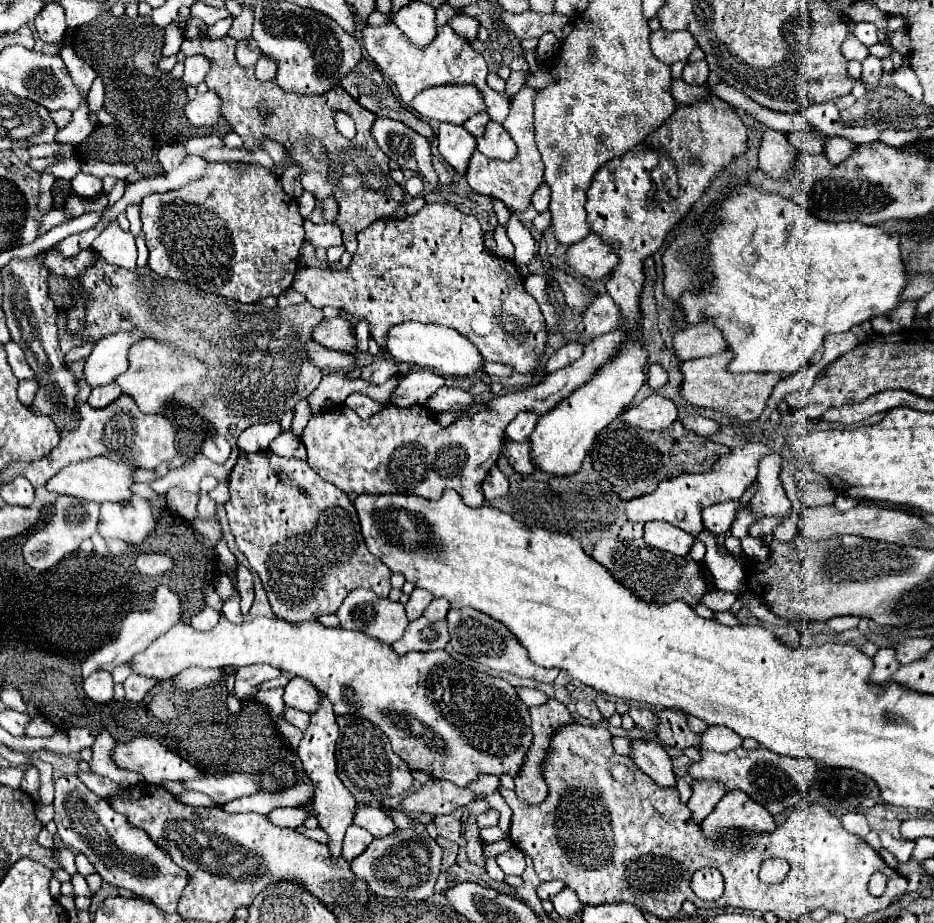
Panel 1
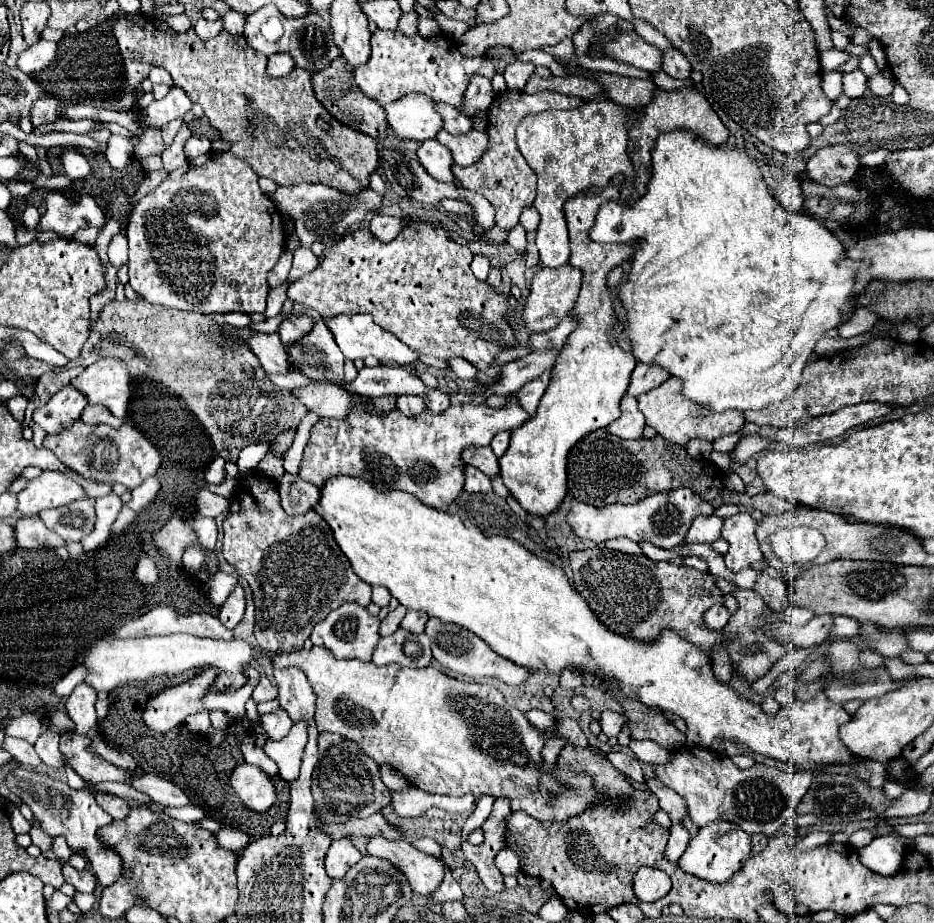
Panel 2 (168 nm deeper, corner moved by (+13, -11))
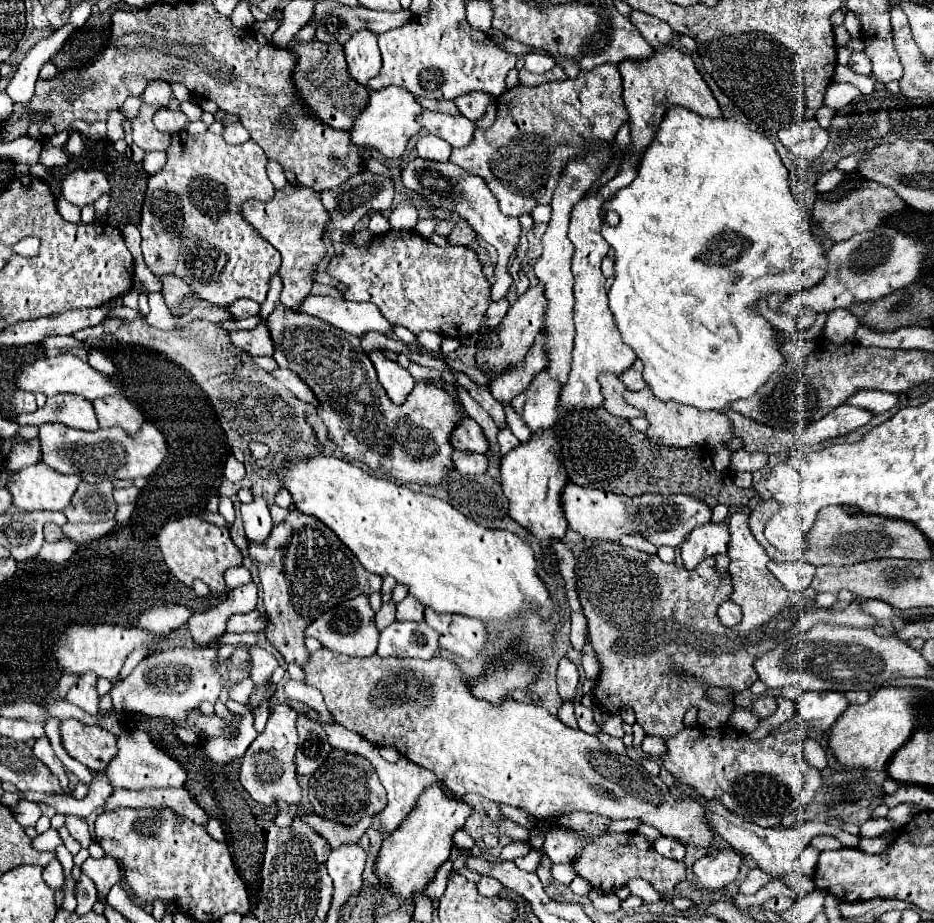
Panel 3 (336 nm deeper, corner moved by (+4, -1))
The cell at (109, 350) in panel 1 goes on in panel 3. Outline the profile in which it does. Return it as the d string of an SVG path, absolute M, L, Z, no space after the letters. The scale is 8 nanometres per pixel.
M54 395L48 397L46 405L34 413L18 415L20 425L40 425L40 423L64 423L72 429L96 431L98 421L88 399L76 399L76 395Z

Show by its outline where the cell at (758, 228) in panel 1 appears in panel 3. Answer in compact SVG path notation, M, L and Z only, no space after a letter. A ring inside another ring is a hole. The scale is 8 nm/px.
M672 107L666 113L664 121L660 123L660 129L656 131L652 145L646 149L642 157L644 159L640 161L636 179L628 187L616 191L608 199L608 203L604 203L604 211L602 211L602 237L616 251L614 283L608 291L608 307L620 331L620 337L624 337L624 343L632 347L632 351L644 361L644 381L648 383L648 387L654 391L658 399L678 401L690 407L700 407L700 411L728 409L732 401L748 399L756 395L756 391L764 387L764 383L768 383L768 379L776 375L776 371L782 371L784 367L788 367L788 359L780 347L782 333L756 311L756 303L766 299L770 293L788 297L788 295L794 295L802 289L810 289L816 283L820 283L820 279L824 279L826 269L828 269L826 247L822 239L812 233L812 221L810 221L808 211L792 195L788 171L782 165L780 157L776 155L772 141L752 131L748 125L736 119L726 119L726 117L710 119L710 117L700 117L698 113L692 113L684 107ZM610 211L618 213L620 217L620 223L614 227L608 225L604 219Z

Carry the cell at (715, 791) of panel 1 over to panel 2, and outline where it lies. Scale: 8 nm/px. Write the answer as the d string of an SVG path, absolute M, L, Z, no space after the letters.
M673 823L669 827L669 841L667 841L667 847L665 847L665 859L667 861L679 861L679 857L683 855L683 851L687 849L687 843L689 843L689 831L679 825L679 823Z

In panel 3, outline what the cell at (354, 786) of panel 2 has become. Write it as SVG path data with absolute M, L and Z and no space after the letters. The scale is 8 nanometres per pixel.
M332 749L328 753L326 763L314 771L310 777L310 803L316 811L316 815L322 815L332 821L340 821L344 825L352 825L360 821L366 815L376 815L380 813L388 803L386 791L376 775L376 769L368 759L356 753L348 753L344 749Z

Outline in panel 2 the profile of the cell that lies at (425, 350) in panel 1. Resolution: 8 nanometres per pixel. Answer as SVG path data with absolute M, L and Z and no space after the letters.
M355 313L355 315L337 315L331 319L323 319L327 329L333 333L335 343L339 345L339 349L343 351L345 357L349 359L365 359L369 355L377 357L377 359L387 359L387 361L395 361L403 367L411 367L417 361L417 355L413 349L407 349L407 345L403 345L393 333L381 329L371 315L367 313Z

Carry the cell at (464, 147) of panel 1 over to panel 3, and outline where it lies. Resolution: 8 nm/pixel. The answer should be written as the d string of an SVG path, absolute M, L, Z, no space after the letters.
M434 135L420 137L416 143L416 149L422 159L432 159L432 161L448 161L450 151L452 151L452 147L444 139L434 137Z

